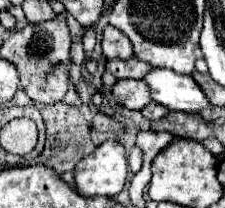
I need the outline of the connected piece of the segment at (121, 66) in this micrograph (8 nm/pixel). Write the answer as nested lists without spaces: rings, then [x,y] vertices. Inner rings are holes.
[[[128,58],[128,60],[106,60],[106,70],[112,72],[116,78],[142,78],[144,72],[152,68],[150,64],[144,64],[142,60]]]

